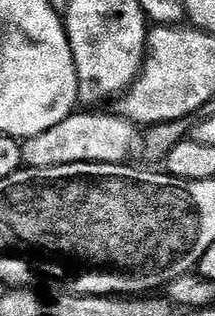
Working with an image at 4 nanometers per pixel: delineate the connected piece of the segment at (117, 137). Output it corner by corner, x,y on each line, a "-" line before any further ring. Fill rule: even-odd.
74,112
70,118
55,124
55,128
47,128
47,132
39,132
39,136
31,136
21,142
21,161
29,168
55,168
63,164
79,164
80,162
120,162
130,161
133,145
138,145
139,130
126,118
118,118
116,113
97,114
101,112

